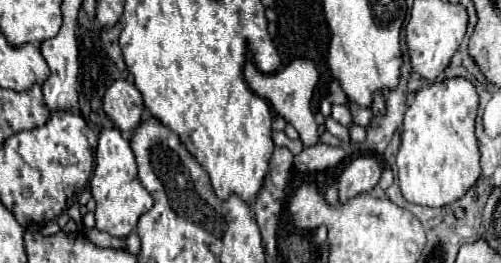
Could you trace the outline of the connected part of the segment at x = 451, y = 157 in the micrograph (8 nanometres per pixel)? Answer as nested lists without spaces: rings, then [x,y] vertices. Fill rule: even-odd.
[[[449,78],[443,82],[435,82],[425,86],[415,94],[413,104],[405,112],[403,132],[401,132],[401,146],[397,154],[397,170],[399,170],[399,186],[407,202],[441,208],[453,204],[455,200],[463,198],[467,190],[477,182],[481,168],[479,168],[479,146],[475,138],[475,116],[477,116],[479,98],[475,86],[465,78]]]

